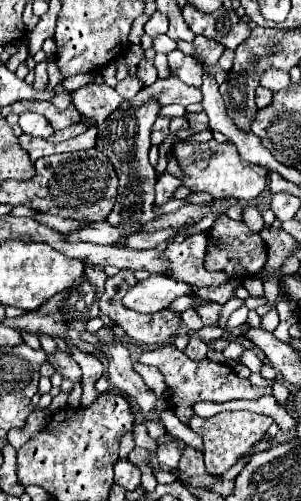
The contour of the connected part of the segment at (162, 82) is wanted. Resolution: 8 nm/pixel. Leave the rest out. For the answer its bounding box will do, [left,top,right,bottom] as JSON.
[120,75,202,109]

